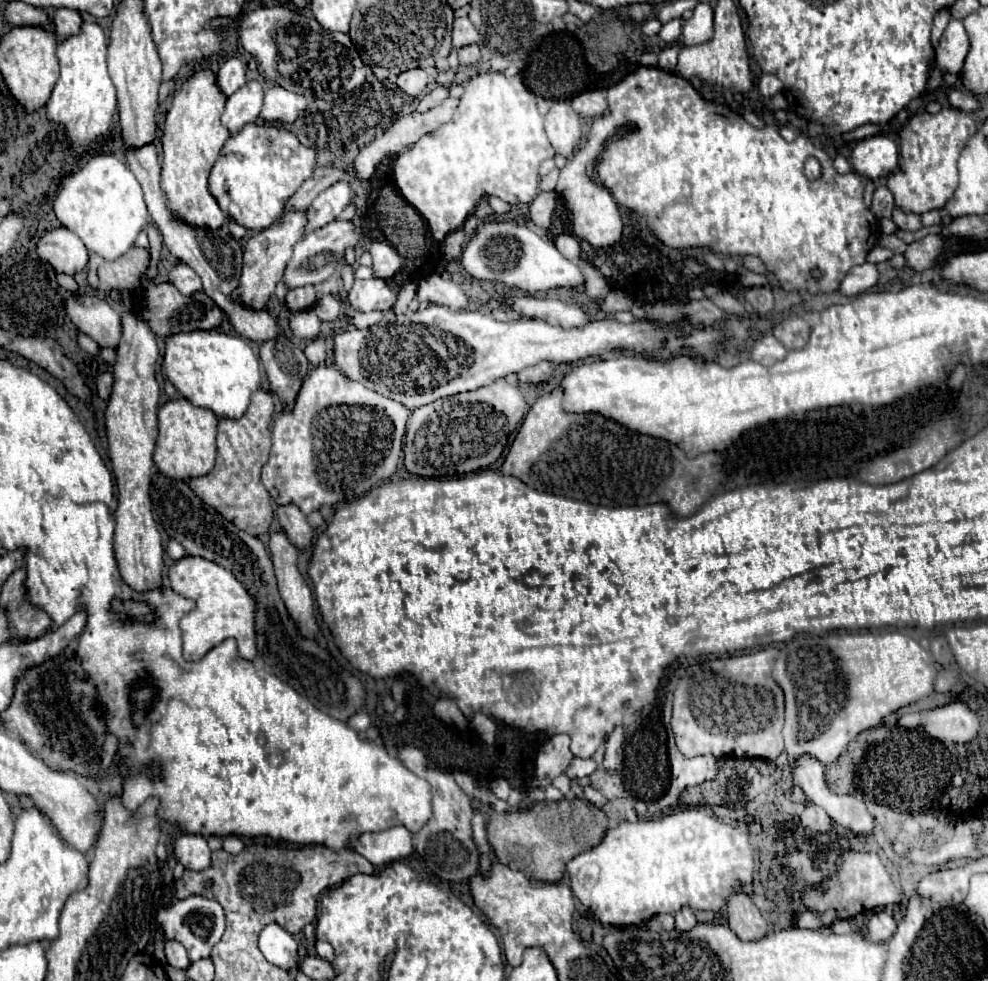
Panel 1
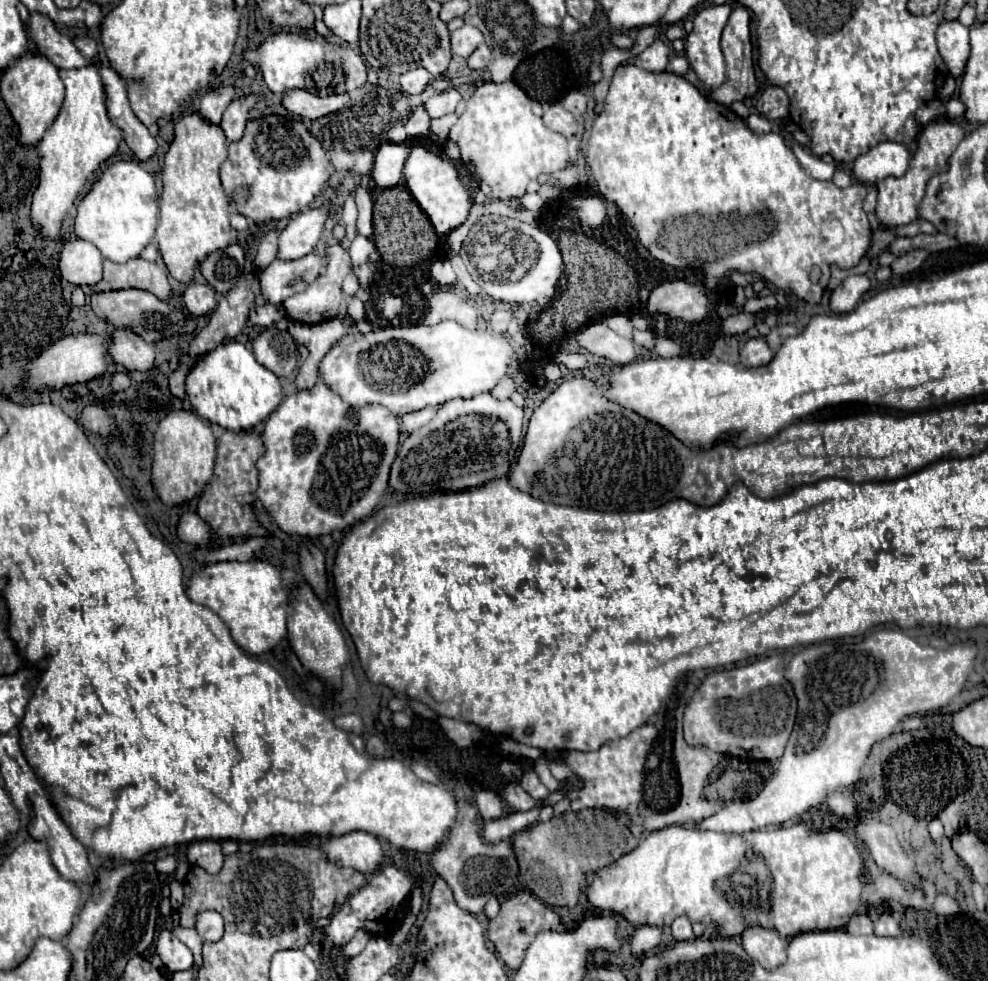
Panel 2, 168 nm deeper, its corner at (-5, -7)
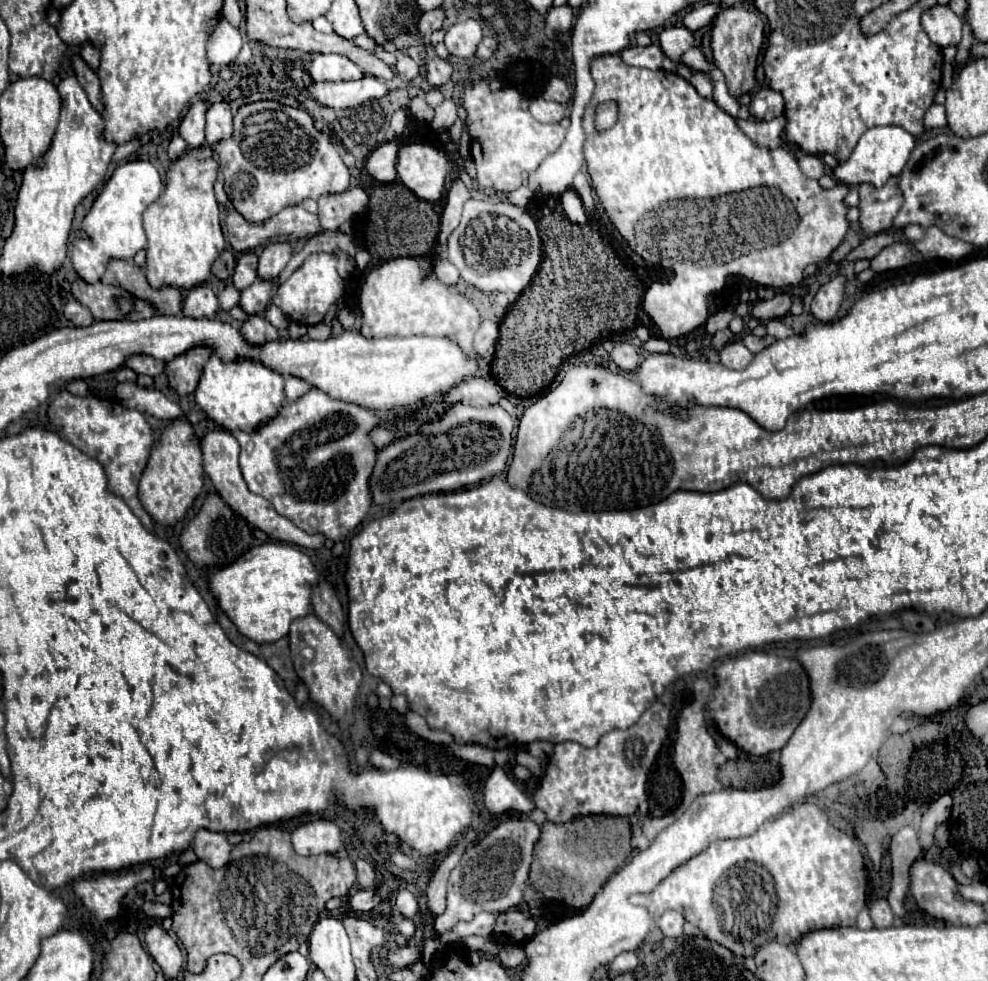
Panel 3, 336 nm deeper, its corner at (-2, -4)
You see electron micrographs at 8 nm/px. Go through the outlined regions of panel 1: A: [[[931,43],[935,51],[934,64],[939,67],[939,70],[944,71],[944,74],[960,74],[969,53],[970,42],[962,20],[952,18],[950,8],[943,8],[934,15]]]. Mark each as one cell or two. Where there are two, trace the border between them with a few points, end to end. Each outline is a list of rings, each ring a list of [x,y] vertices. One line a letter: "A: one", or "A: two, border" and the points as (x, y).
A: two, border (951, 17), (942, 30), (935, 48)

